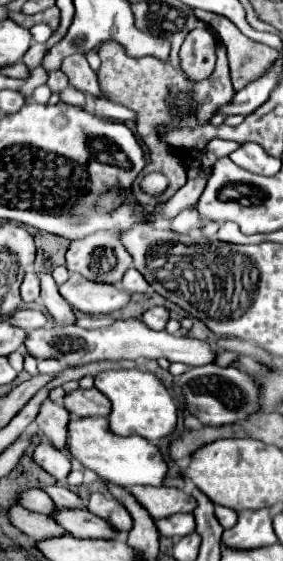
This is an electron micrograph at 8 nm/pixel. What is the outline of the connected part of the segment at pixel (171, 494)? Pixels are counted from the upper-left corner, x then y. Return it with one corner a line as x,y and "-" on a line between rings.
127,487
135,495
141,507
151,511
153,519
163,519
175,513
191,513
195,509
195,499
185,495
181,489
169,487

